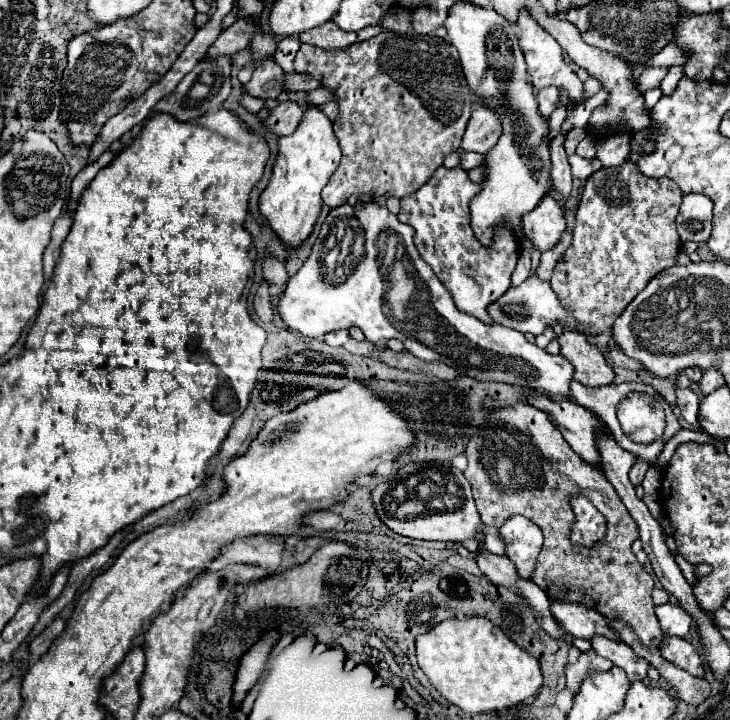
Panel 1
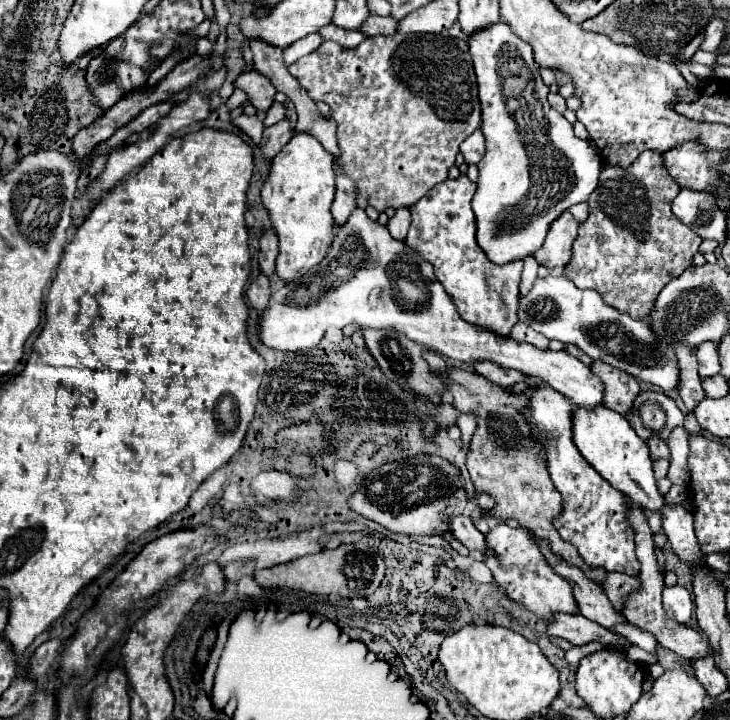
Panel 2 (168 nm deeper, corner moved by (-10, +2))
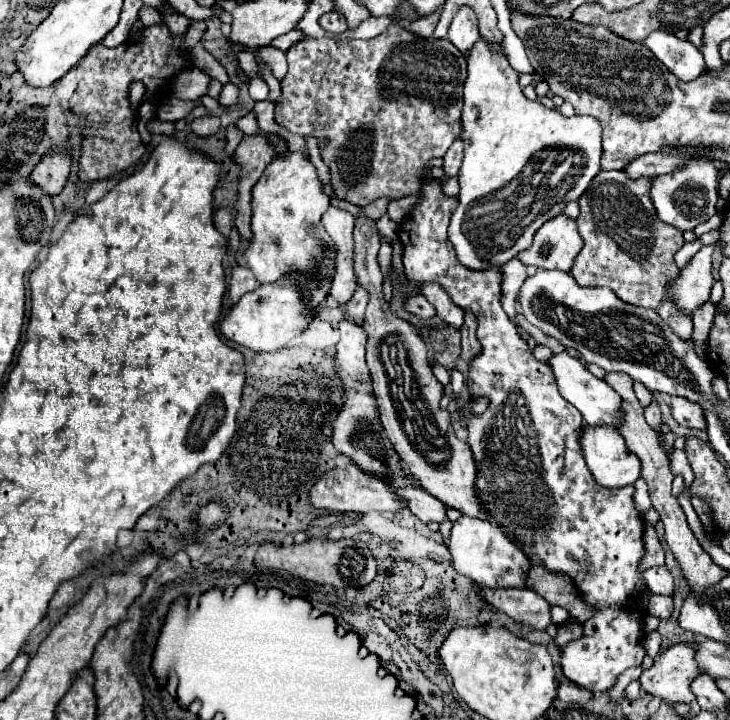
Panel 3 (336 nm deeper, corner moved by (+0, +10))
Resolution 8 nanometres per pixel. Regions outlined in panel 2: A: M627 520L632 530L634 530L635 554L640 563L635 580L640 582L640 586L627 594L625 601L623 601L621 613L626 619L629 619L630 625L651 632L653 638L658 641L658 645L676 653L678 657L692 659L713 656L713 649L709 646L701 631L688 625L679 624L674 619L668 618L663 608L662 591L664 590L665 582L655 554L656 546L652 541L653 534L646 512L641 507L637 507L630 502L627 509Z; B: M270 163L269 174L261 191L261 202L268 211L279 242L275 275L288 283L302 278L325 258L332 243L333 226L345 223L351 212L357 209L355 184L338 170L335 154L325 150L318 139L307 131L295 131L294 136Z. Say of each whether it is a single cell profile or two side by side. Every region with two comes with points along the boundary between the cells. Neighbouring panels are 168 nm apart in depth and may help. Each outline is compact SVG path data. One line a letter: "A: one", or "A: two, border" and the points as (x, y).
A: one
B: two, border (338, 170), (334, 178), (335, 192), (330, 207), (335, 224)

